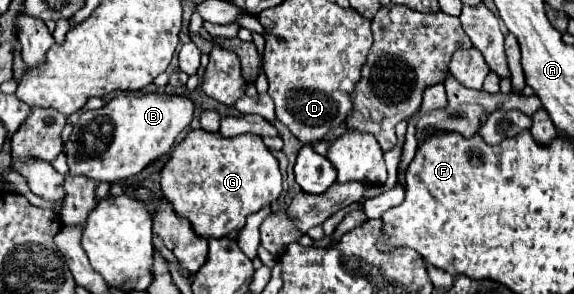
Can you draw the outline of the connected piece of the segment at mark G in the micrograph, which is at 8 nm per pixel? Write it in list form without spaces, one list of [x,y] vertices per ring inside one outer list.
[[[204,129],[190,131],[186,139],[174,147],[168,163],[162,169],[162,195],[170,201],[176,215],[188,219],[194,233],[202,239],[222,239],[246,225],[246,217],[258,213],[262,207],[274,203],[282,193],[282,175],[276,157],[268,151],[258,135],[222,137],[220,133],[208,133]]]

